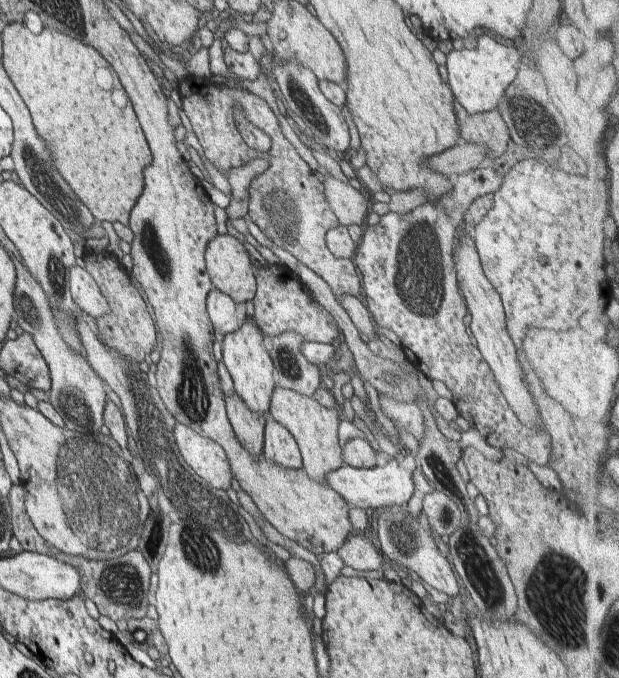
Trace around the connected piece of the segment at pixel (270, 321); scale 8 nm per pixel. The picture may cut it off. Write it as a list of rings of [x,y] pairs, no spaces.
[[[285,264],[270,265],[256,270],[257,291],[253,302],[255,306],[254,320],[262,334],[274,338],[284,332],[296,332],[305,341],[331,344],[339,336],[342,330],[332,318],[328,310],[319,310],[318,303],[305,286]]]

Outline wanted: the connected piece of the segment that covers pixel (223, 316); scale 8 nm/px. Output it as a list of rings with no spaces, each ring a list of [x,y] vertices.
[[[213,288],[207,294],[207,312],[215,332],[226,336],[240,328],[236,317],[236,303],[231,296]]]

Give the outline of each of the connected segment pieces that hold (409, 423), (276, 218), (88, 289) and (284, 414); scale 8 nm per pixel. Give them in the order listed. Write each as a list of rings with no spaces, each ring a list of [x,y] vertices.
[[[378,392],[380,410],[389,418],[398,430],[410,432],[417,440],[424,438],[424,416],[418,403],[408,404],[397,398]]]
[[[192,74],[178,82],[177,90],[206,158],[225,177],[230,168],[256,172],[247,189],[247,218],[268,236],[268,240],[274,240],[277,246],[323,278],[337,298],[344,293],[361,298],[363,286],[354,260],[336,258],[325,243],[326,233],[340,224],[325,197],[323,180],[284,137],[279,121],[266,101],[245,89],[219,85]]]
[[[74,265],[69,271],[67,282],[76,307],[94,319],[104,316],[109,310],[109,302],[102,294],[98,283],[82,267]]]
[[[276,387],[268,413],[296,440],[302,458],[302,469],[307,476],[315,482],[326,485],[326,476],[344,464],[343,449],[338,438],[338,426],[342,422],[338,410],[325,408],[313,396],[304,396],[294,390]]]

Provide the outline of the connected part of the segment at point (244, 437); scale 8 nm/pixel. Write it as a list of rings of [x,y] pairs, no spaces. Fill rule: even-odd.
[[[236,393],[225,398],[226,414],[240,445],[258,460],[263,455],[265,416],[252,412]]]

